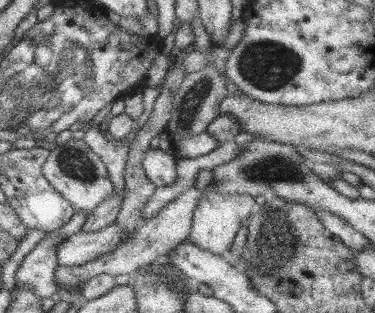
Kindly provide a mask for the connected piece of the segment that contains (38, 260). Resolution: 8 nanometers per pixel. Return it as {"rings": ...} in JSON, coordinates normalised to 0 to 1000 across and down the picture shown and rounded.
{"rings":[[[139,741],[85,796],[43,863],[43,917],[85,920],[96,942],[139,949],[152,930],[147,904],[147,866],[155,847],[155,786],[176,767],[176,751],[157,741]]]}

